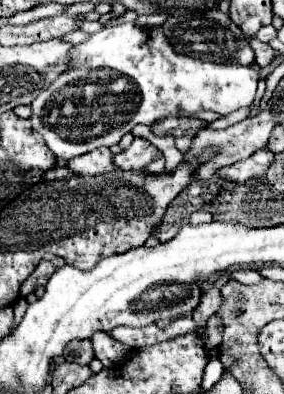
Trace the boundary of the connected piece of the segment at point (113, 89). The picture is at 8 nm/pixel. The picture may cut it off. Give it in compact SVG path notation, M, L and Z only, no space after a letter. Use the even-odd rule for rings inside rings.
M125 22L119 26L103 28L87 42L73 48L71 70L61 74L33 100L33 114L29 120L33 124L33 130L45 138L51 152L61 160L69 160L101 146L109 148L119 144L119 140L137 124L151 126L169 116L195 116L203 110L227 116L239 108L253 104L257 82L259 74L253 66L215 64L177 54L171 42L165 38L163 26L139 26L137 22Z

